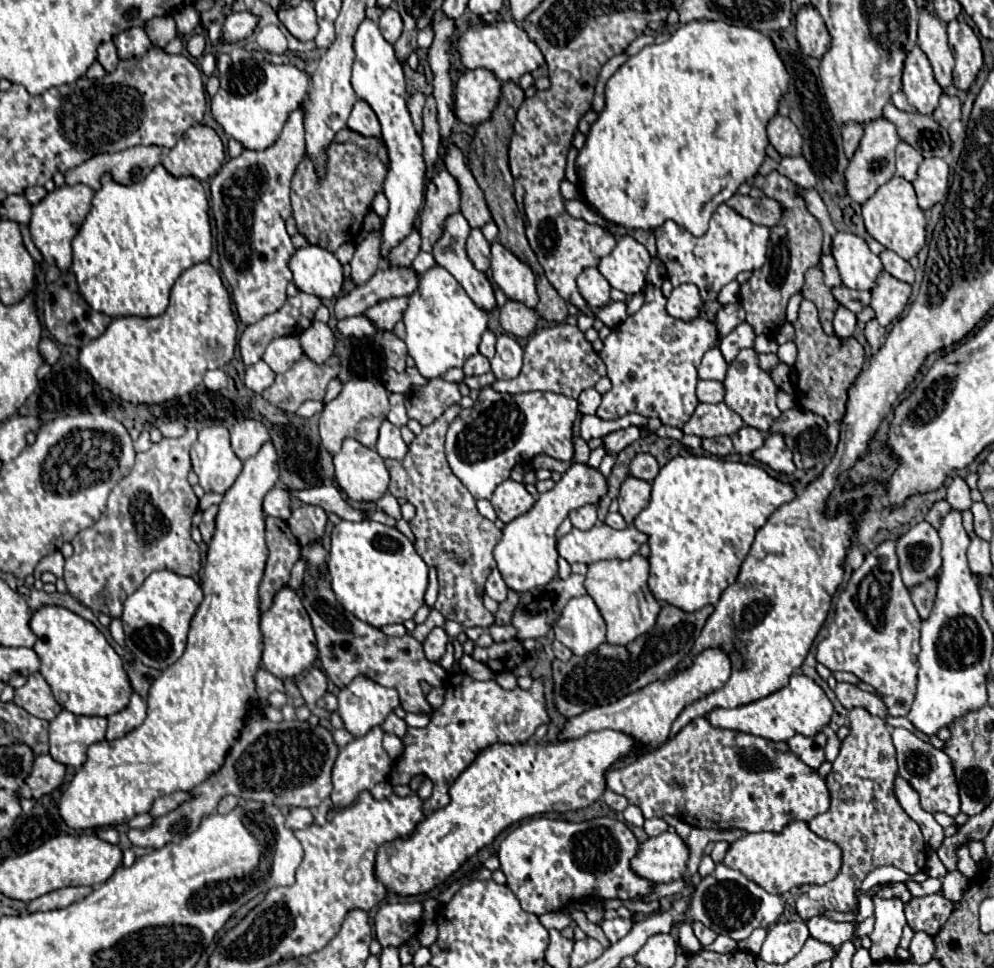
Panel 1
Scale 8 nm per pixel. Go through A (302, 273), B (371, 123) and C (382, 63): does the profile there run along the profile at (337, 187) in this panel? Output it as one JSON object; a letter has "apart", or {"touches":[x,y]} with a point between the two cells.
{"A":{"touches":[322,248]},"B":{"touches":[362,134]},"C":{"touches":[387,163]}}

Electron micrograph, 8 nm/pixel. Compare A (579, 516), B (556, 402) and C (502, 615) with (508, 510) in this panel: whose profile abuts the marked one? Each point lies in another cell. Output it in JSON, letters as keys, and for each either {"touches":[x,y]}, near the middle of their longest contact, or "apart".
{"A":"apart","B":{"touches":[497,486]},"C":"apart"}

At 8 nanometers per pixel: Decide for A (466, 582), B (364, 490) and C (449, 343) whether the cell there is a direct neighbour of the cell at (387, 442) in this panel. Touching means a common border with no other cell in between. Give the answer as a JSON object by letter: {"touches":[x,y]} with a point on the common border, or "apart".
{"A":{"touches":[398,459]},"B":{"touches":[378,454]},"C":"apart"}

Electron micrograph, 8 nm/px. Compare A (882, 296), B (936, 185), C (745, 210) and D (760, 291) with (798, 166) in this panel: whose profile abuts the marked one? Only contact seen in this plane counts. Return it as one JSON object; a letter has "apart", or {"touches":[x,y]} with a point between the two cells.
{"A":"apart","B":"apart","C":"apart","D":{"touches":[788,178]}}

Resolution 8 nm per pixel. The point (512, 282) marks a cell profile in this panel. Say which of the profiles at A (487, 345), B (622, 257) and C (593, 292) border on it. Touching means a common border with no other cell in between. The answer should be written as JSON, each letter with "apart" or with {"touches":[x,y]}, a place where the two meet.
{"A":"apart","B":"apart","C":"apart"}

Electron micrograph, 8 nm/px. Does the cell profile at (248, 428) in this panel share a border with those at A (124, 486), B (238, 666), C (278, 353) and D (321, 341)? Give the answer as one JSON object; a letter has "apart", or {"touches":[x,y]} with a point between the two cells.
{"A":"apart","B":{"touches":[257,451]},"C":"apart","D":"apart"}

